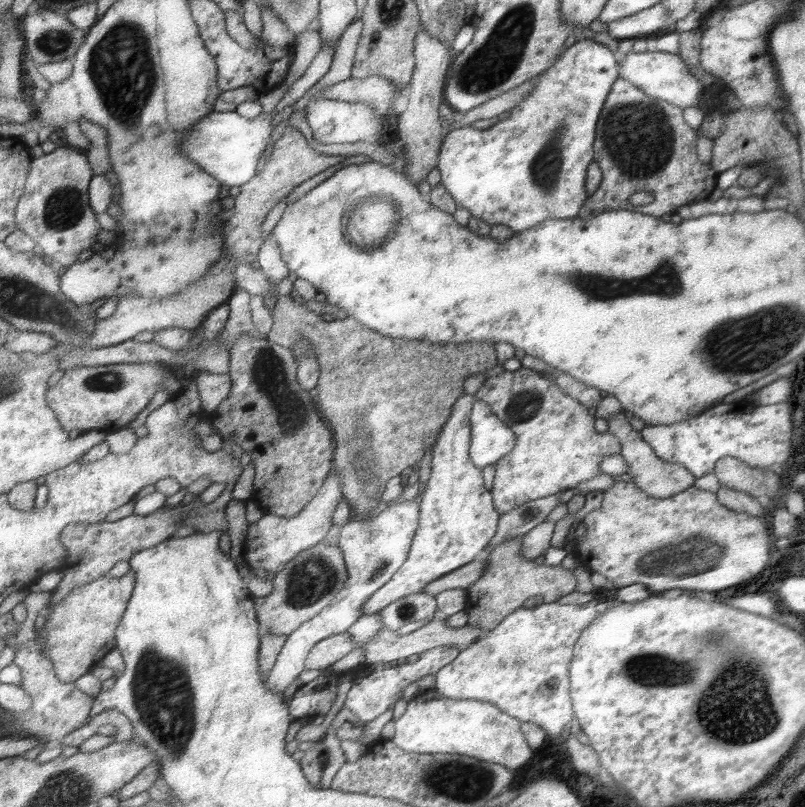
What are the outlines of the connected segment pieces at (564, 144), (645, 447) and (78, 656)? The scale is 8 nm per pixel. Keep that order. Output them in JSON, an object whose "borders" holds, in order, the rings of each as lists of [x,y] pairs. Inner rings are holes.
{"borders":[[[[581,38],[569,50],[563,50],[557,64],[549,68],[535,90],[511,110],[511,116],[497,122],[489,130],[461,128],[445,136],[439,156],[443,184],[473,216],[489,224],[507,224],[515,232],[523,232],[543,224],[545,220],[571,220],[581,214],[589,200],[589,166],[595,162],[595,144],[599,120],[605,112],[613,86],[621,80],[621,58],[605,44]]],[[[625,410],[617,412],[617,414],[611,414],[609,418],[609,424],[611,424],[611,434],[615,434],[619,440],[621,440],[621,456],[625,458],[625,462],[629,464],[629,476],[633,478],[633,484],[637,484],[641,490],[645,490],[649,496],[653,498],[669,498],[669,496],[675,496],[687,488],[693,486],[693,480],[697,476],[693,476],[683,464],[677,464],[677,462],[663,462],[663,460],[657,460],[655,454],[653,454],[653,446],[643,438],[643,432],[635,430],[633,424],[631,424],[631,418],[625,416]]],[[[129,570],[121,578],[103,576],[93,584],[75,588],[65,600],[51,604],[51,614],[47,616],[47,644],[45,654],[55,662],[57,676],[65,684],[75,684],[81,676],[89,674],[93,666],[109,656],[117,648],[117,630],[127,614],[129,602],[133,600],[133,592],[137,588],[137,570]]]]}

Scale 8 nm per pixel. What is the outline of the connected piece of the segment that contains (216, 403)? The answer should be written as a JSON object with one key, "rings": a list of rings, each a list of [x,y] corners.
{"rings":[[[199,374],[199,388],[201,400],[205,404],[205,414],[219,410],[219,406],[231,396],[233,384],[235,382],[231,374]]]}

